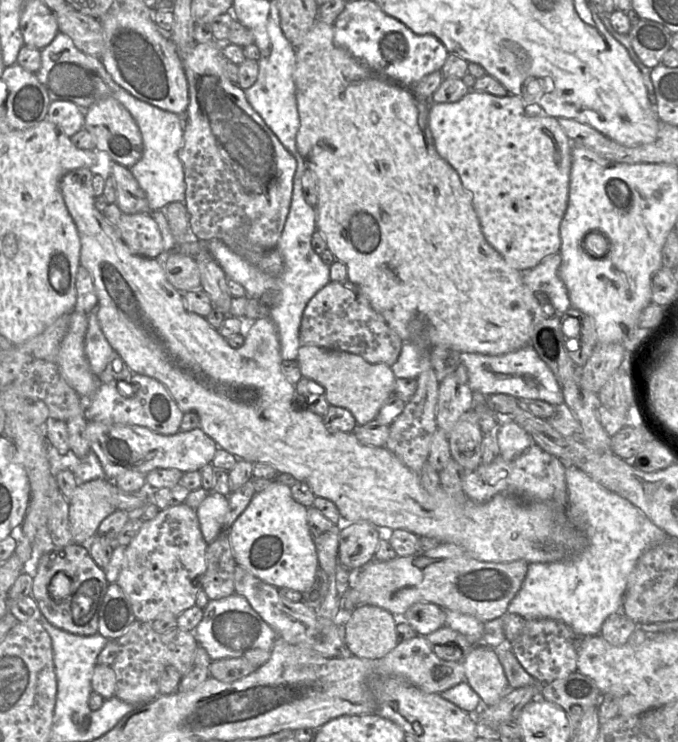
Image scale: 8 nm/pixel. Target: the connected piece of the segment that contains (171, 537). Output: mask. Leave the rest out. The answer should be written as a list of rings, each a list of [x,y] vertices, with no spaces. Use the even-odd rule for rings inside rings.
[[[186,503],[160,510],[154,519],[143,523],[125,549],[123,565],[116,581],[128,597],[136,620],[153,622],[164,613],[178,617],[196,606],[207,568],[207,546],[197,512]]]

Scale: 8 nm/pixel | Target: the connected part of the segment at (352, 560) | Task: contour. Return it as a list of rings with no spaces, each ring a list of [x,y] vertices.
[[[357,521],[342,528],[339,537],[339,561],[350,569],[376,558],[381,537],[378,527],[368,521]]]

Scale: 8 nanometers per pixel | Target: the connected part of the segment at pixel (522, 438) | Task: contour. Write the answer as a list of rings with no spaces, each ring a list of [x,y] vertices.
[[[511,418],[499,425],[497,442],[501,456],[508,461],[519,457],[534,443],[531,436]]]

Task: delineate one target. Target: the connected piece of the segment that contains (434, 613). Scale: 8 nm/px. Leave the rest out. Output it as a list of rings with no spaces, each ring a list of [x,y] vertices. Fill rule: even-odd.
[[[425,601],[412,604],[402,618],[422,636],[427,636],[446,623],[445,610],[435,603]]]

